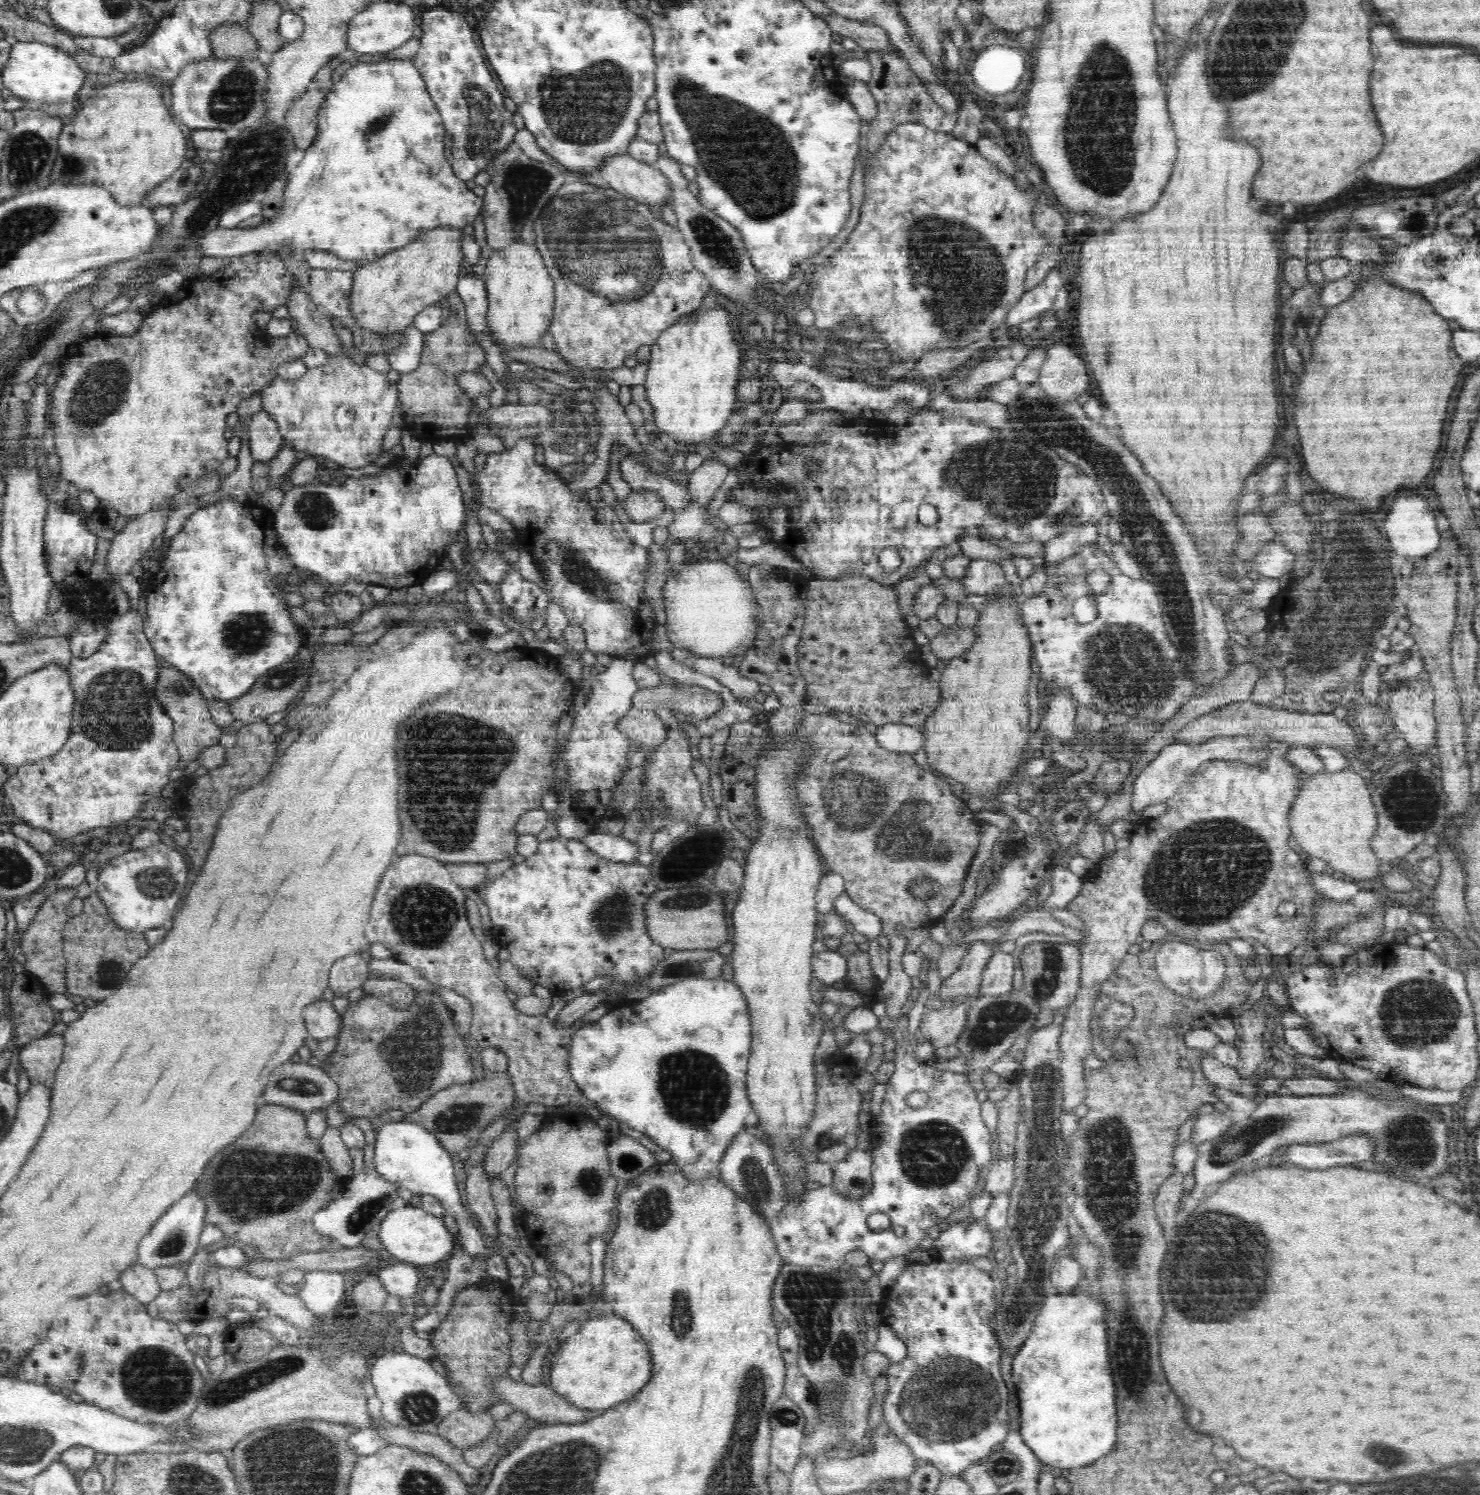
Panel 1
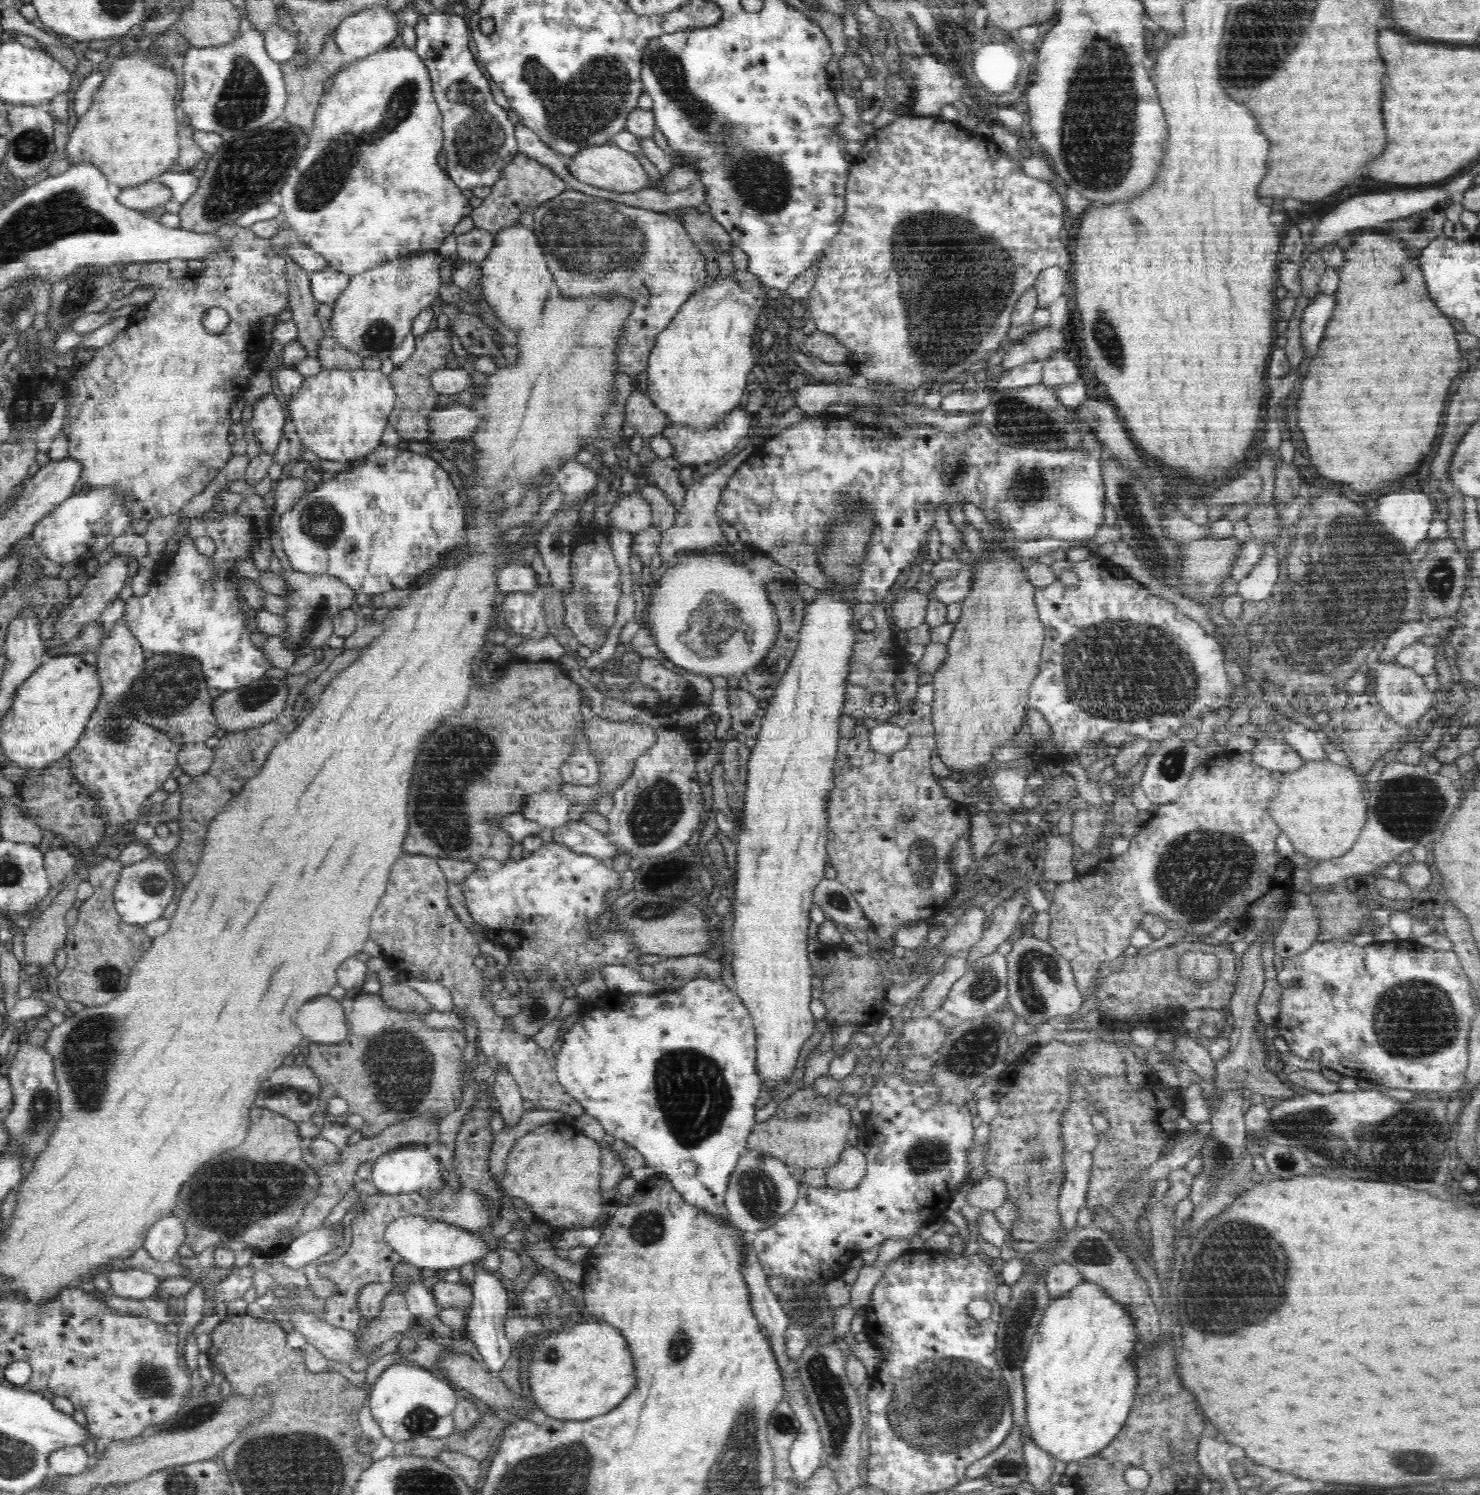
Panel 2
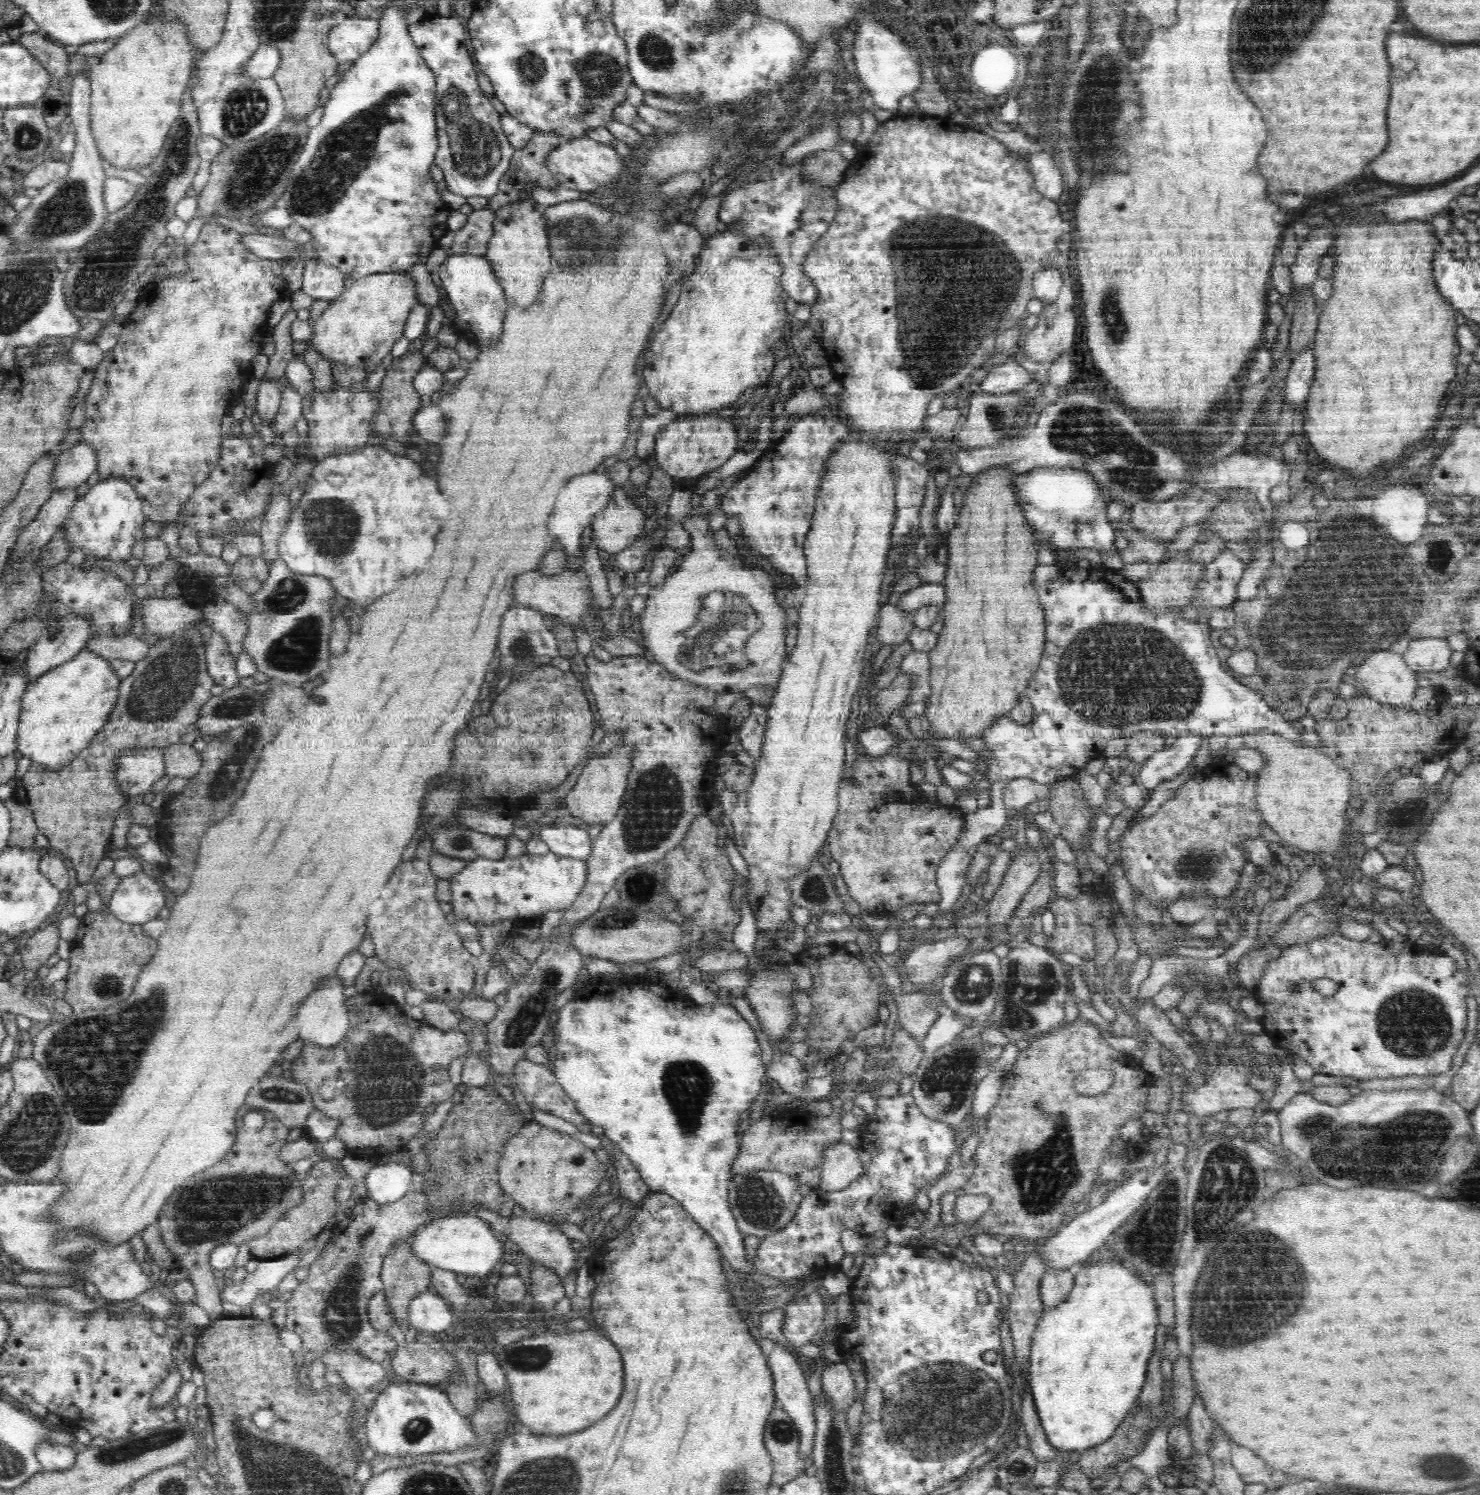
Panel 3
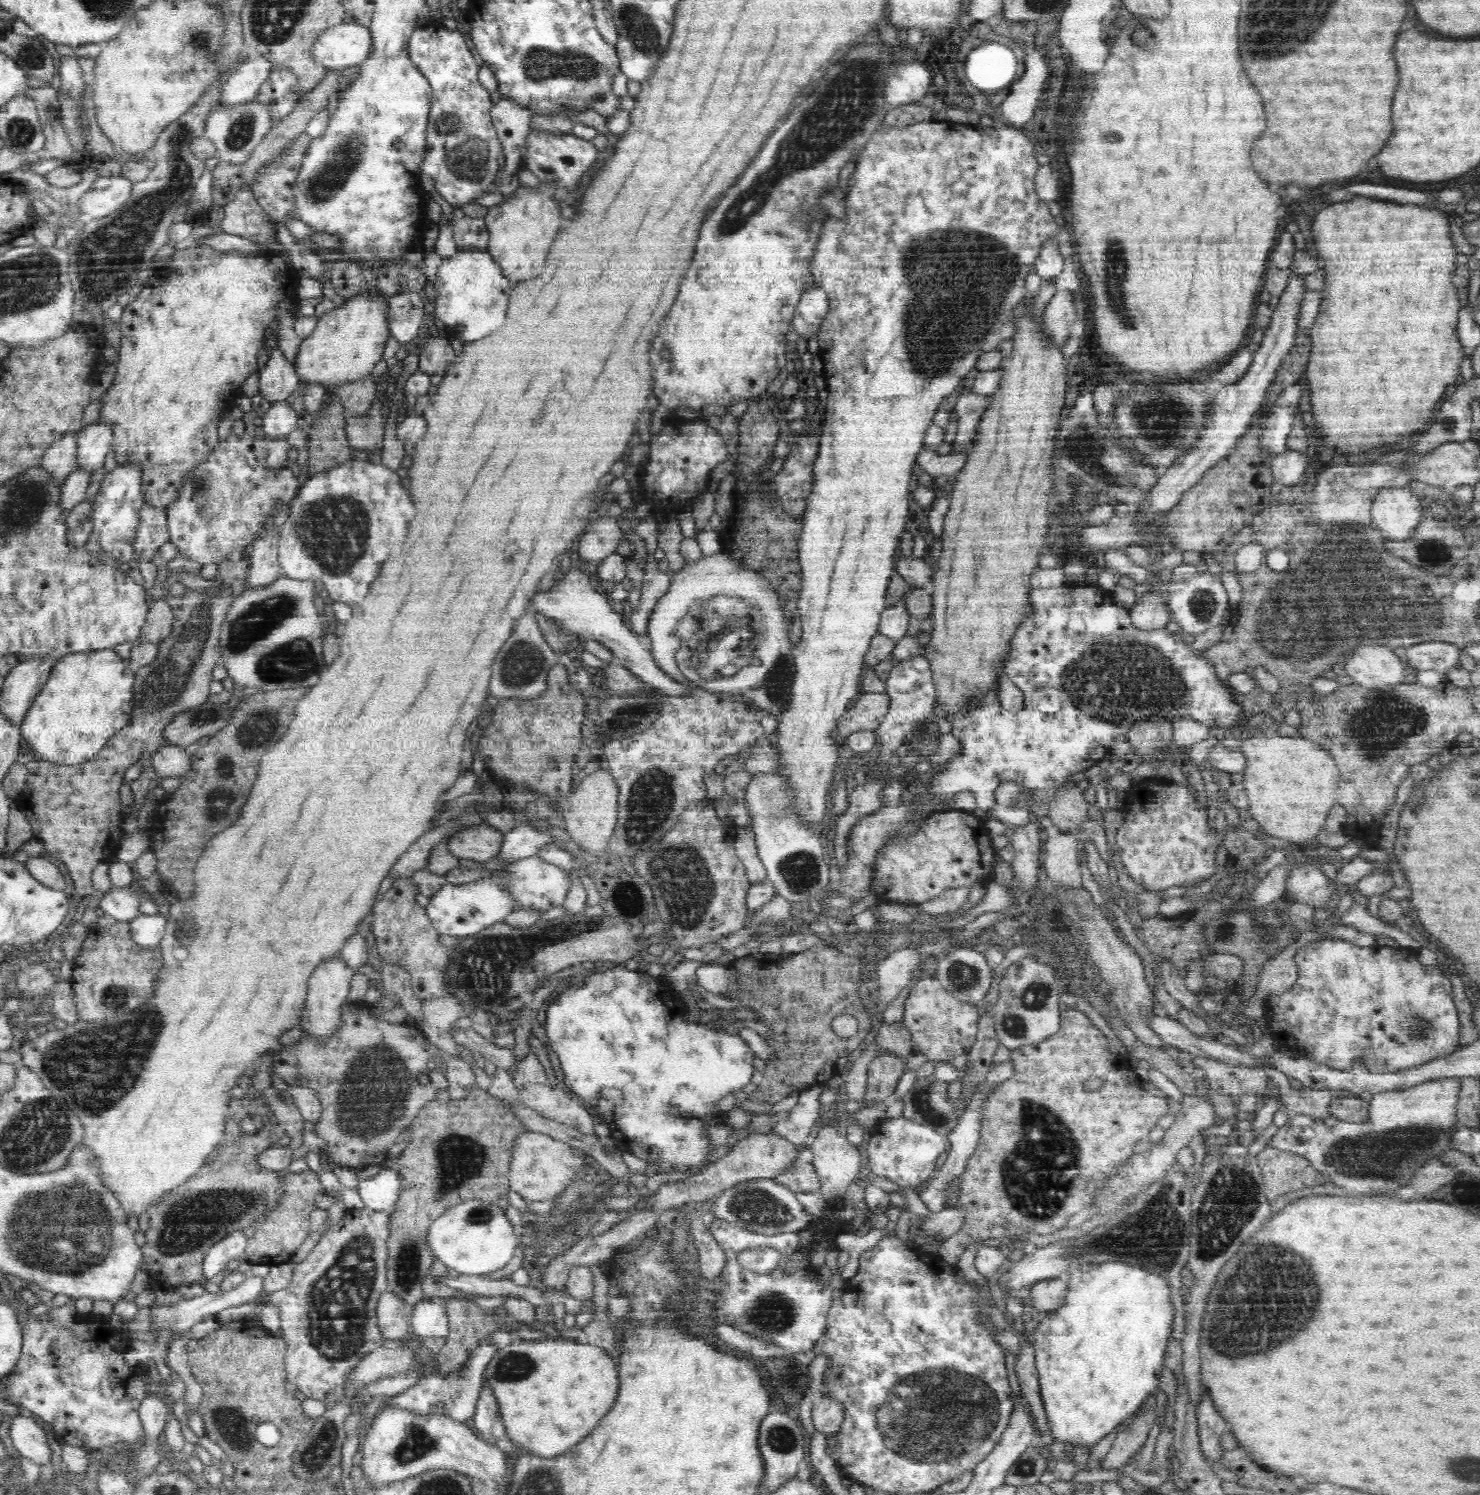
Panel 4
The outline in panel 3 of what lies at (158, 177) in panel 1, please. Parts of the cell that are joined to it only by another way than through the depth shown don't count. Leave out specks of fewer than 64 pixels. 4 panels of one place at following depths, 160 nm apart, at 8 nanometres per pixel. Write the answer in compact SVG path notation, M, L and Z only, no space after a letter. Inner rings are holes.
M158 8L151 10L139 27L134 28L117 40L116 46L100 57L98 65L94 65L90 68L92 72L90 72L91 76L89 81L92 95L91 108L89 110L89 130L91 130L91 134L96 141L96 144L98 144L98 151L102 154L102 160L108 160L108 162L116 164L116 166L122 168L122 170L138 170L138 168L146 168L156 156L159 156L159 152L165 145L164 140L166 140L168 132L171 131L171 124L174 123L181 114L182 95L186 90L186 86L188 86L188 82L190 82L190 78L195 76L195 60L201 52L198 48L194 48L193 44L189 43L188 37L186 37L186 28L182 27L181 24L173 24L173 22L166 21Z

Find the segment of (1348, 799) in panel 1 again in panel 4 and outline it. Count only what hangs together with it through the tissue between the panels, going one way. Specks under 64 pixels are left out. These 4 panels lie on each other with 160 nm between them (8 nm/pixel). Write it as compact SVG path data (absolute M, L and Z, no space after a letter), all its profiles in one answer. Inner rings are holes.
M1262 731L1258 732L1257 736L1255 735L1254 738L1243 739L1238 750L1244 753L1247 760L1246 766L1241 770L1241 773L1242 784L1244 785L1246 798L1248 798L1248 812L1250 816L1258 822L1259 826L1262 826L1262 830L1264 830L1265 834L1279 839L1288 838L1288 841L1290 842L1304 842L1304 840L1314 838L1314 836L1324 828L1326 814L1328 814L1328 810L1334 806L1334 790L1336 790L1336 784L1339 784L1341 779L1339 768L1336 766L1332 755L1321 746L1318 746L1316 743L1313 743L1311 740L1305 739L1302 736L1288 737L1279 734L1267 736Z

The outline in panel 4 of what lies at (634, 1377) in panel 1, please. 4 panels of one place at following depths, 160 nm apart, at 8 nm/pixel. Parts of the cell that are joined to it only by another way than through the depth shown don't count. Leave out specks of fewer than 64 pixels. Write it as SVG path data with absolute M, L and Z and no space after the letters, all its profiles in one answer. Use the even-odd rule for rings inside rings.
M546 1338L546 1340L513 1340L505 1347L497 1349L485 1368L484 1378L496 1397L501 1414L506 1441L530 1452L540 1452L540 1456L560 1456L572 1448L578 1440L584 1440L596 1425L614 1406L619 1393L619 1369L612 1362L606 1350L598 1345Z

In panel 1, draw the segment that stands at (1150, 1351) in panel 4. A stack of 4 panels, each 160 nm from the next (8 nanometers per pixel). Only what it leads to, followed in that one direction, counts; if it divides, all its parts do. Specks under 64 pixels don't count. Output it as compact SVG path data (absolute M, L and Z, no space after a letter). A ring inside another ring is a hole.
M1082 1291L1068 1293L1057 1293L1047 1296L1033 1321L1032 1332L1028 1339L1021 1345L1016 1356L1010 1360L1009 1375L1017 1390L1017 1400L1020 1407L1021 1427L1020 1434L1024 1442L1034 1451L1041 1463L1052 1468L1075 1470L1076 1468L1088 1467L1095 1464L1104 1455L1107 1455L1115 1445L1118 1434L1118 1423L1116 1414L1116 1387L1113 1386L1112 1371L1108 1354L1108 1327L1105 1326L1105 1310L1100 1302L1097 1302L1095 1295L1084 1295Z

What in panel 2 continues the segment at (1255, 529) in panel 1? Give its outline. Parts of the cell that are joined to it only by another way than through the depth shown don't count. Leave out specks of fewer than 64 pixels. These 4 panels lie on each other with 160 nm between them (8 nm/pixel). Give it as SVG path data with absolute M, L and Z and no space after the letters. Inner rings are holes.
M1208 536L1182 545L1182 558L1177 566L1180 577L1180 594L1186 599L1200 602L1204 605L1211 603L1224 579L1230 576L1231 566L1234 564L1242 544L1235 536L1230 539L1216 540Z

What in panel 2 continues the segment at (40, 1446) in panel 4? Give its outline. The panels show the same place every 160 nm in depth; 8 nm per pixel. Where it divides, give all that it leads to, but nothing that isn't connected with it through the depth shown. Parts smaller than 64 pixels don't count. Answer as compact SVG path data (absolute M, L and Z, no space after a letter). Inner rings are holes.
M72 1445L51 1452L48 1457L48 1479L61 1475L77 1475L86 1470L90 1456L84 1445Z

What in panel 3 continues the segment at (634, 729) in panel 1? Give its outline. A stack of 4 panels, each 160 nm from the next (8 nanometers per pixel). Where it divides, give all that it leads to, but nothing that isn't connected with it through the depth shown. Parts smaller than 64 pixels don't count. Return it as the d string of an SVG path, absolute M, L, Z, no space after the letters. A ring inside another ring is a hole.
M618 742L616 748L608 754L600 755L594 759L588 759L581 775L578 777L574 788L568 792L565 798L565 808L578 820L584 820L589 826L602 824L606 826L613 820L621 806L621 797L627 789L628 773L631 766L631 754L633 746Z

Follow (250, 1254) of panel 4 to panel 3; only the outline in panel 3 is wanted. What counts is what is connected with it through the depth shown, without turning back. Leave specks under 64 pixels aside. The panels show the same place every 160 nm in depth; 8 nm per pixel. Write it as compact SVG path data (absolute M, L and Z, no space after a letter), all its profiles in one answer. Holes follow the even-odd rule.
M316 1159L312 1168L307 1170L305 1176L302 1177L304 1188L302 1202L288 1211L266 1234L247 1240L252 1257L260 1260L277 1258L278 1256L282 1256L284 1252L292 1252L292 1250L299 1249L306 1240L317 1237L324 1230L325 1225L328 1224L328 1220L332 1218L340 1204L334 1199L336 1190L338 1186L348 1180L340 1180L338 1173L334 1169L332 1161Z

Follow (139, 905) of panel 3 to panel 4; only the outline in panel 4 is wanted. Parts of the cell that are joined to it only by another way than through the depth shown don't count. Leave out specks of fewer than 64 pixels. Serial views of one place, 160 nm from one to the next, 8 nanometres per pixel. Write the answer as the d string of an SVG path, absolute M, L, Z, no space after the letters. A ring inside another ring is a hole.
M112 887L103 894L99 903L99 910L112 916L116 921L129 922L129 920L142 914L138 907L146 898L147 895L141 897L140 893L132 890L131 887Z

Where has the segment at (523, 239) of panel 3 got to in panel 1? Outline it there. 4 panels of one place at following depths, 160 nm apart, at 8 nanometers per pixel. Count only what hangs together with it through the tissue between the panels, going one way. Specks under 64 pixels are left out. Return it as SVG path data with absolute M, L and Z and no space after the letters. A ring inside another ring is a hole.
M520 238L499 251L494 251L487 261L484 274L488 297L488 326L498 344L504 346L538 346L538 338L550 328L555 312L555 285L542 255L536 245L530 245Z

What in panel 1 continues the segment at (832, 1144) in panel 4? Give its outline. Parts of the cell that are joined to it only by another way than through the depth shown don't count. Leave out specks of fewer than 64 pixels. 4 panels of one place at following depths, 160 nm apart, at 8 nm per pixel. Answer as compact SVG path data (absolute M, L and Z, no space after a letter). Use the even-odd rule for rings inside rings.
M857 1148L835 1164L833 1187L850 1199L866 1198L873 1189L872 1165L869 1148Z

